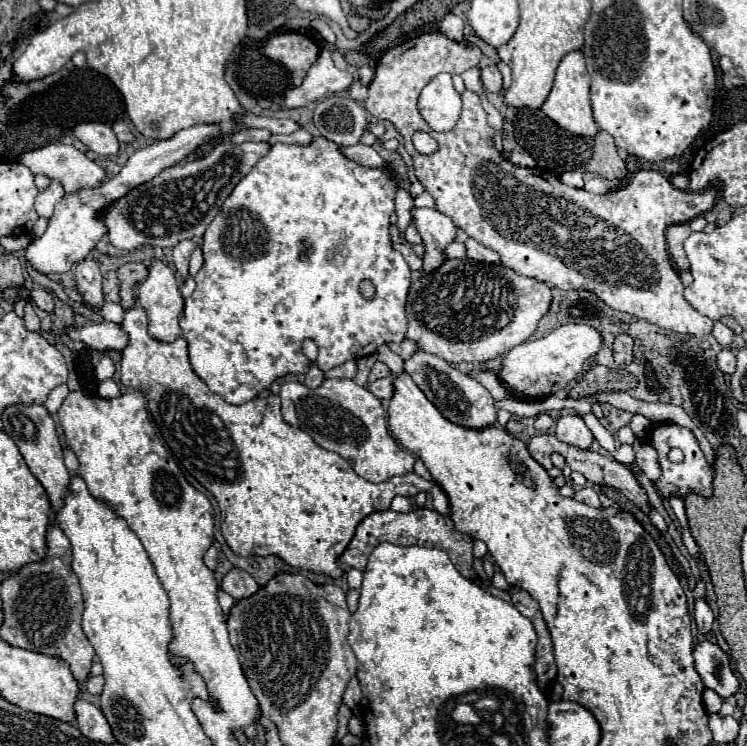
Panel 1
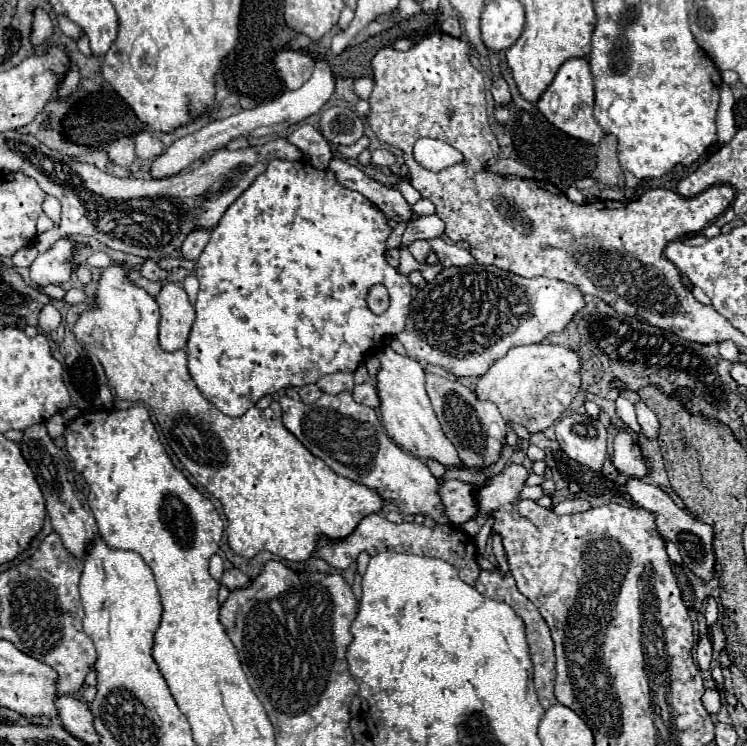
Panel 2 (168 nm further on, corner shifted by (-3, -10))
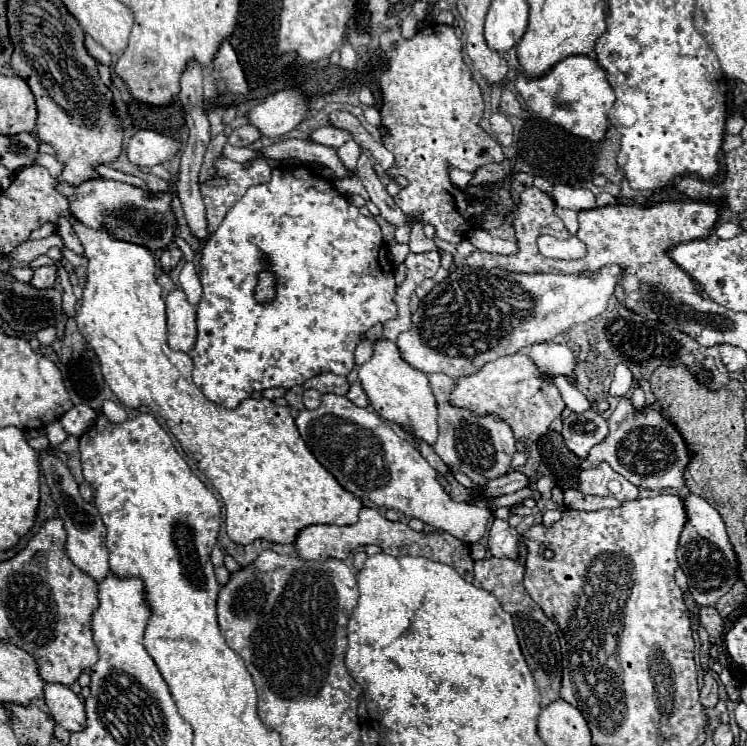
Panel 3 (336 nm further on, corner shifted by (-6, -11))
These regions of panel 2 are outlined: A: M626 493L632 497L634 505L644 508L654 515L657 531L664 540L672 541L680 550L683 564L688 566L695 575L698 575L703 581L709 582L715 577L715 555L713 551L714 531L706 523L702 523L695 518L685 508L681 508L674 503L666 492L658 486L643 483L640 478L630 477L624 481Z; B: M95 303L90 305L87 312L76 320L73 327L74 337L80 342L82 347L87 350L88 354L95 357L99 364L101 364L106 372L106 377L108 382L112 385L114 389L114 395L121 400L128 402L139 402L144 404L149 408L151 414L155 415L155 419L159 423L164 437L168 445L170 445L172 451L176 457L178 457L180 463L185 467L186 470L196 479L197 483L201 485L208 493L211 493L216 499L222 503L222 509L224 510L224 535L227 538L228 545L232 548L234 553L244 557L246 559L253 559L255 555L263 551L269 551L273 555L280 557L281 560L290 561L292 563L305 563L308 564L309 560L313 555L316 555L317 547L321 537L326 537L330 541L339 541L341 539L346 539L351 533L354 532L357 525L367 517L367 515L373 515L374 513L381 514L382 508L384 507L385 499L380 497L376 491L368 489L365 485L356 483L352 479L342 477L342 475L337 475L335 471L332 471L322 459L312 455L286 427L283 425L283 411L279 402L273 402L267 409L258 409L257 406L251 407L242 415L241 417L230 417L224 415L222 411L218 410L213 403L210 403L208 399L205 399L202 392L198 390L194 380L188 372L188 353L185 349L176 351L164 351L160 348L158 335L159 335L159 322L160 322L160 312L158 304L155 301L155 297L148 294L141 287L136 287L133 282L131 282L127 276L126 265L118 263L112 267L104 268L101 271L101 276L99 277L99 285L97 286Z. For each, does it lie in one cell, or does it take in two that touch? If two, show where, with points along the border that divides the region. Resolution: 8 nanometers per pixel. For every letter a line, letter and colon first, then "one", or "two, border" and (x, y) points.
A: one
B: one

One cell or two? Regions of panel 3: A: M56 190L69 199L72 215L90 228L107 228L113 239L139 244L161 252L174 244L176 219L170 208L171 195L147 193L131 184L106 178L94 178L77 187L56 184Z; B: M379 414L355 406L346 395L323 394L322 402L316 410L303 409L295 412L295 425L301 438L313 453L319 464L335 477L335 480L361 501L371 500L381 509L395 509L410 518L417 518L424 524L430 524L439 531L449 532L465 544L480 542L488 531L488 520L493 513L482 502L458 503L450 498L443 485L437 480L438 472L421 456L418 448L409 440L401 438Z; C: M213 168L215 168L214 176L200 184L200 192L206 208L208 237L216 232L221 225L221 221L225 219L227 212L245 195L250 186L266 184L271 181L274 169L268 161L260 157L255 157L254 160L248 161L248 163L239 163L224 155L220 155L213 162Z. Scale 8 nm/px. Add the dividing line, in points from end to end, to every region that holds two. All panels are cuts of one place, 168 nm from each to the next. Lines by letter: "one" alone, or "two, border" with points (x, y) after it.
A: one
B: one
C: one

